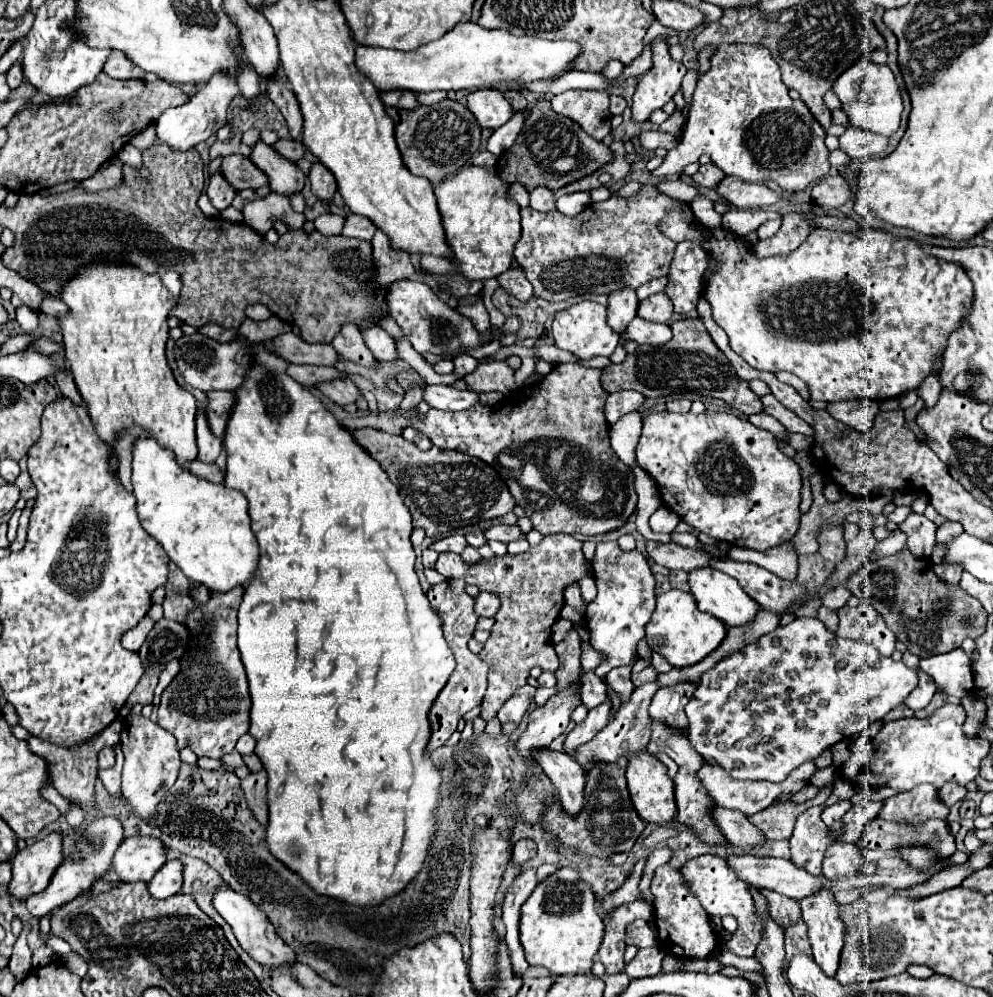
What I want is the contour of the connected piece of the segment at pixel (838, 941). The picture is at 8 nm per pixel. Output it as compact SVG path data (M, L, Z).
M821 888L819 892L801 898L799 906L807 926L813 960L827 976L835 976L845 934L845 924L839 918L839 904L835 902L835 896L831 890L827 892L827 888Z

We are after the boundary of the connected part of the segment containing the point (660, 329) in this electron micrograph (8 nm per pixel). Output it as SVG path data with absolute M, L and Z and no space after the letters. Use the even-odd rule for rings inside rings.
M635 318L627 326L627 338L635 340L637 344L653 344L661 346L671 340L671 328L667 324L657 324L657 322L647 322L643 318Z

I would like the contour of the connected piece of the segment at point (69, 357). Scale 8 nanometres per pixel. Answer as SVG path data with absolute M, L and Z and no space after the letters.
M95 264L95 268L87 268L83 276L71 280L71 284L61 292L61 300L71 310L69 316L59 318L65 338L63 342L65 360L69 362L77 390L87 406L95 434L111 452L109 470L113 472L113 476L117 476L119 470L119 458L115 450L119 432L125 432L133 426L143 428L147 436L159 442L161 448L173 450L175 460L183 468L197 458L197 442L195 442L197 400L193 398L191 392L185 392L183 388L177 386L165 358L165 342L169 338L167 314L169 308L177 304L179 292L181 292L181 280L177 272L159 270L157 274L145 274L139 268L119 266L119 264Z

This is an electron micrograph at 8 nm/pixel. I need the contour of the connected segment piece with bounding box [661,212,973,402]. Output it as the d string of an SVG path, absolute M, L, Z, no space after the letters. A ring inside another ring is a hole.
M671 212L669 216L665 216L665 220L663 220L663 224L661 224L661 228L663 228L663 232L667 232L667 236L671 236L675 242L681 242L681 240L687 240L687 238L701 238L703 240L703 244L705 244L705 248L707 248L707 252L711 254L711 268L715 270L715 274L709 278L709 282L707 282L707 286L705 286L705 290L703 290L703 298L707 298L707 302L711 302L711 310L713 310L713 318L715 318L715 322L727 332L727 336L729 336L729 346L747 362L747 364L751 364L753 368L757 368L757 370L767 370L767 372L777 372L777 370L787 370L787 372L791 372L791 374L795 374L795 376L799 376L805 384L807 384L807 388L809 388L809 400L823 400L823 402L839 402L839 400L853 400L853 398L869 398L869 400L889 400L889 398L897 398L897 396L901 396L901 394L905 394L907 390L913 390L913 388L919 388L919 384L921 384L921 380L931 372L931 368L933 368L933 360L935 358L939 358L941 354L943 354L943 350L945 350L945 346L947 346L947 336L949 336L949 332L951 330L955 330L955 328L959 328L959 324L961 324L961 318L967 314L967 308L969 308L969 304L971 304L971 296L973 296L973 284L971 284L971 280L969 280L969 276L965 274L965 270L959 266L959 264L955 264L955 262L945 262L945 260L941 260L941 264L939 264L939 260L935 258L935 256L929 256L929 254L925 254L923 250L921 250L921 246L915 242L915 240L891 240L891 238L887 238L887 236L902 236L895 235L893 233L884 231L884 230L875 230L872 228L861 229L857 232L835 232L835 230L825 230L825 228L815 228L809 236L807 236L807 240L797 248L797 250L793 250L793 252L789 252L789 254L783 254L783 256L769 256L769 258L755 258L753 254L751 254L751 248L743 242L743 238L739 238L739 236L735 236L735 234L731 234L731 232L727 232L725 228L719 228L719 230L709 230L709 228L699 228L697 230L697 222L695 220L689 220L689 218L685 218L685 216L681 216L679 212Z

